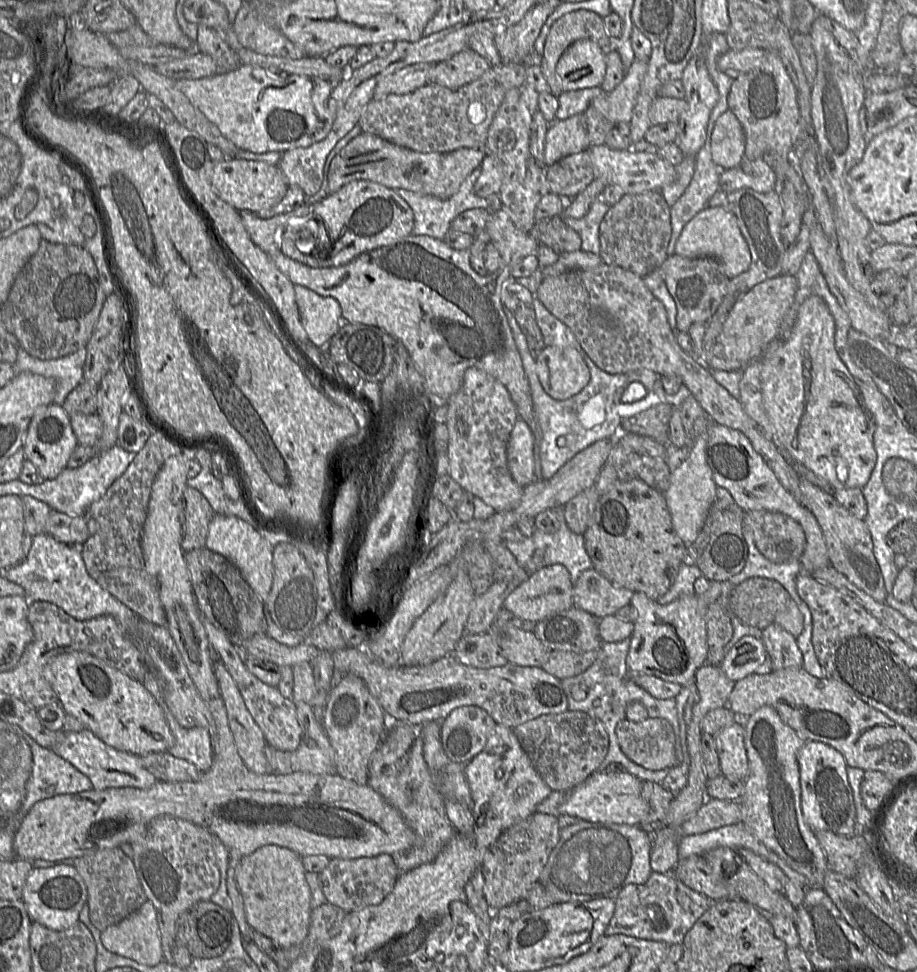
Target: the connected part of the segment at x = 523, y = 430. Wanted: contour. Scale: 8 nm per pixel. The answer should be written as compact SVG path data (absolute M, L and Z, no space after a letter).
M518 419L513 427L507 446L507 464L515 482L526 487L535 480L535 436L529 425Z

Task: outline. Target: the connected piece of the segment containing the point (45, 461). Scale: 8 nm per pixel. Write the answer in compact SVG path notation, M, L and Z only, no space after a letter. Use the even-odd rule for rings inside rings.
M52 403L34 415L24 439L23 450L26 458L45 479L54 479L67 467L68 460L78 445L70 416L62 405Z

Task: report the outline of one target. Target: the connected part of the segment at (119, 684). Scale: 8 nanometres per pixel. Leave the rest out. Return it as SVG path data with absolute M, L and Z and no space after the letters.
M82 651L56 655L45 666L44 676L52 685L58 702L66 714L77 718L85 729L93 732L105 744L137 756L153 752L168 752L173 747L174 736L168 726L164 711L143 683Z

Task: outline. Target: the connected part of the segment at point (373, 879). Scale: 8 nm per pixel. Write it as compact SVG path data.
M383 853L355 859L333 858L319 875L327 901L349 913L382 902L393 890L400 871L393 856Z

